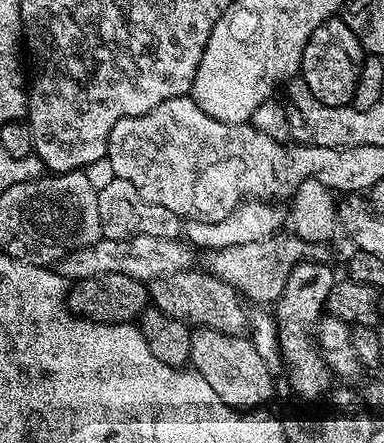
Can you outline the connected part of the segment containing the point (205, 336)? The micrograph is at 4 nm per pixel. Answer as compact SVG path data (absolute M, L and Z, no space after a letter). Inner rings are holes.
M194 329L190 333L191 352L188 365L232 410L253 412L261 406L273 394L273 374L270 368L253 347L248 337L235 334L223 334L214 330Z

